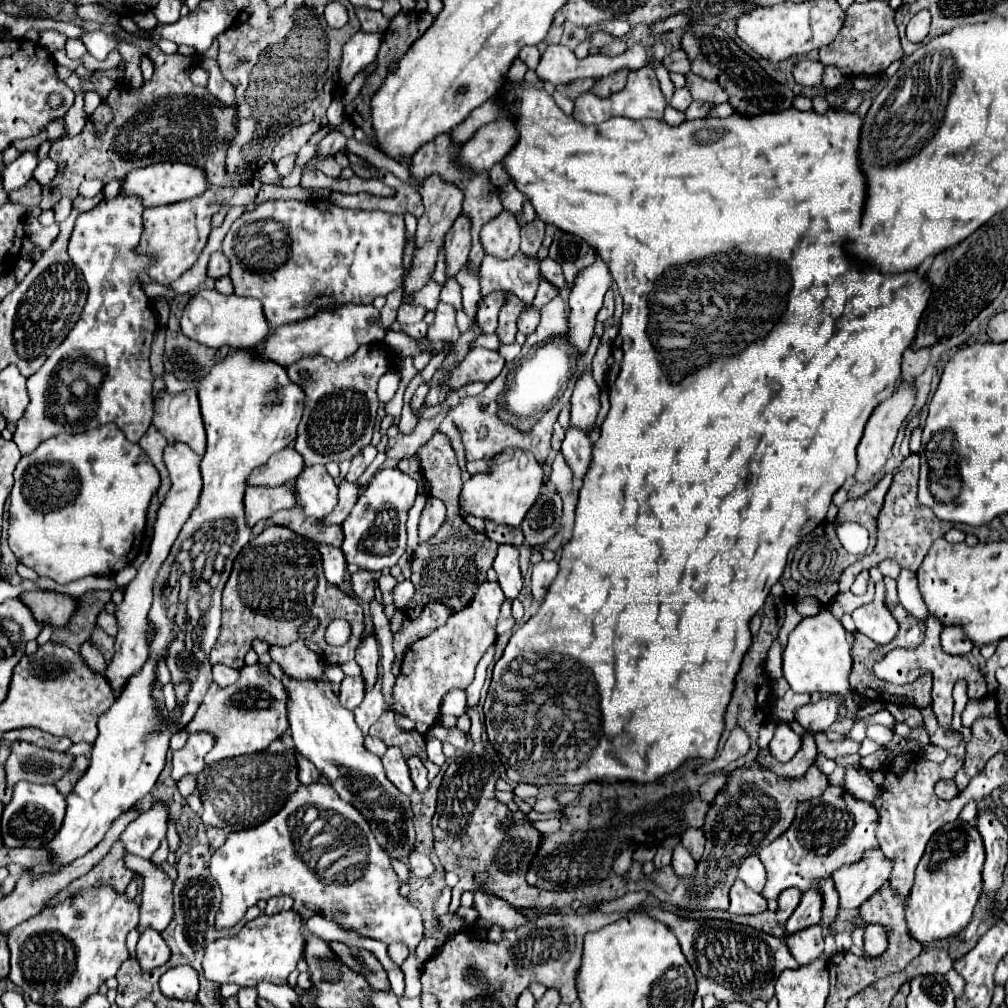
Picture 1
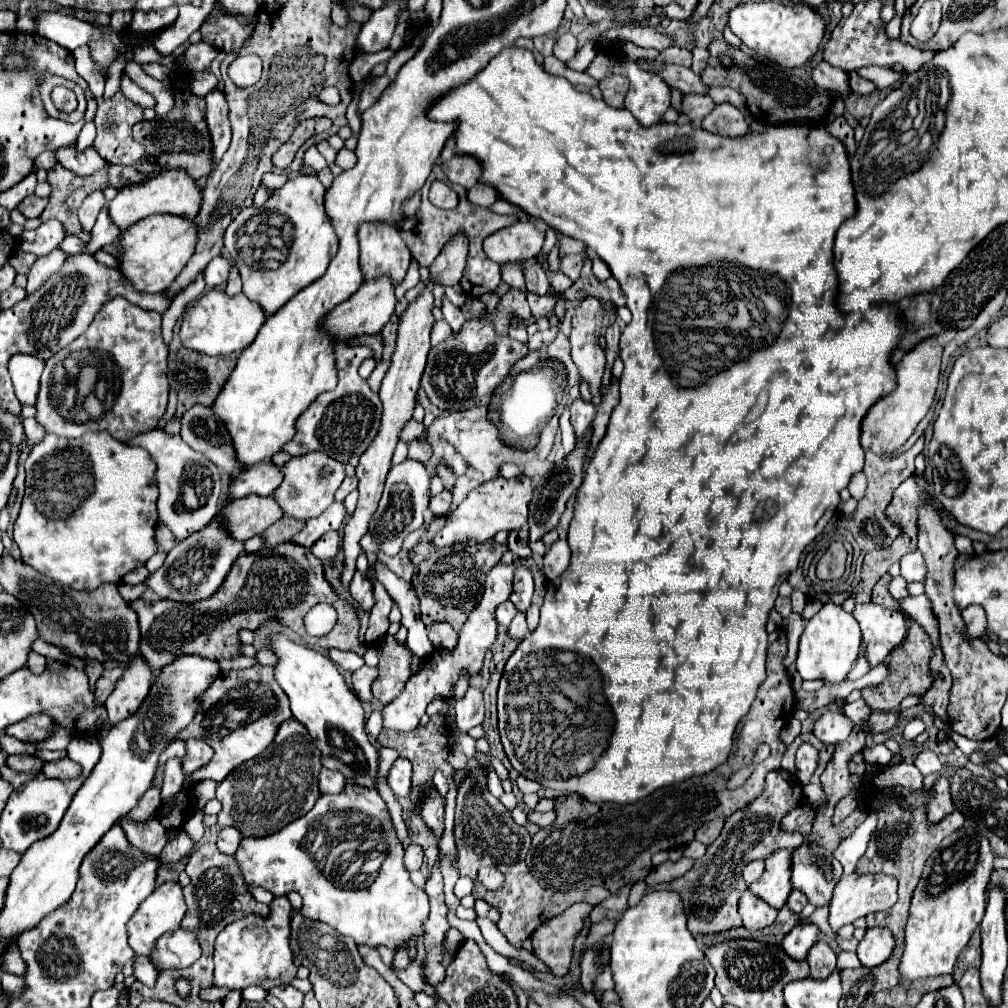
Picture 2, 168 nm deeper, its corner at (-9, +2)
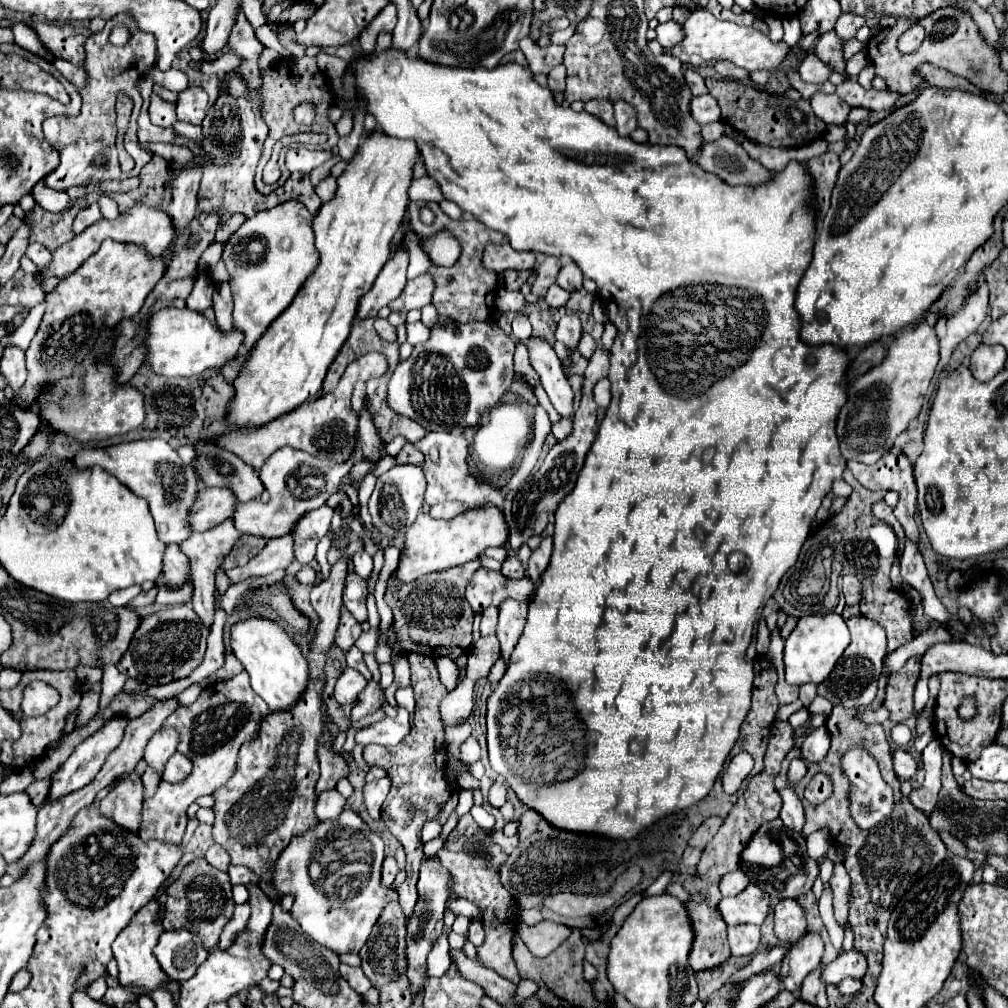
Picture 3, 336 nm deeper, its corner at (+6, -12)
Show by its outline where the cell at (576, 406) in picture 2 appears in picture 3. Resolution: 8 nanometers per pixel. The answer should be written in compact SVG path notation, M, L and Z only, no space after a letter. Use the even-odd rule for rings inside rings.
M528 338L524 340L524 344L530 348L530 364L538 372L552 406L556 408L560 418L570 420L574 414L572 388L570 388L570 382L562 370L562 362L556 356L554 348L548 342L536 340L536 338Z

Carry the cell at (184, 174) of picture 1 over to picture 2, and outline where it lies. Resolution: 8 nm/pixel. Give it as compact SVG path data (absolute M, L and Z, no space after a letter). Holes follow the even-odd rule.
M171 170L157 174L141 184L121 188L119 194L109 202L109 218L119 230L125 230L131 224L149 218L153 214L173 214L193 220L199 212L199 206L201 206L201 188L197 186L197 182L183 170Z

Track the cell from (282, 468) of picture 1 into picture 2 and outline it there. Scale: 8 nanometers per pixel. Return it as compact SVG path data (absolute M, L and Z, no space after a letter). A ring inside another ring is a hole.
M259 462L243 472L239 472L227 486L227 498L237 500L241 496L257 494L257 496L271 496L279 482L283 480L283 474L277 466L271 462Z

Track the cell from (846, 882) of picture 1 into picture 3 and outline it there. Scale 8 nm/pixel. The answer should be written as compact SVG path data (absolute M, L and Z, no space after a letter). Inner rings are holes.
M820 932L804 934L782 960L780 980L784 988L790 992L796 992L804 976L818 968L822 954L824 954L824 942L822 942Z

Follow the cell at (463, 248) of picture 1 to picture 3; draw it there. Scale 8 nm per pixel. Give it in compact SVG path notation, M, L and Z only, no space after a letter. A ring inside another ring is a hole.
M422 274L414 280L408 280L406 288L390 304L390 308L400 310L400 312L408 312L408 310L414 310L414 308L424 308L426 304L432 304L434 288L436 288L436 282L430 274Z

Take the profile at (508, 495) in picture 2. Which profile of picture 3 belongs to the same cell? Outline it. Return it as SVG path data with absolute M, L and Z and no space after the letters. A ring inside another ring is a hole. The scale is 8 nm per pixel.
M484 504L474 510L466 510L464 514L452 520L434 520L428 514L418 514L416 522L406 532L406 552L400 556L398 578L402 582L412 582L428 572L446 570L452 566L466 564L478 558L490 546L502 546L508 540L508 524L506 516L494 504Z

